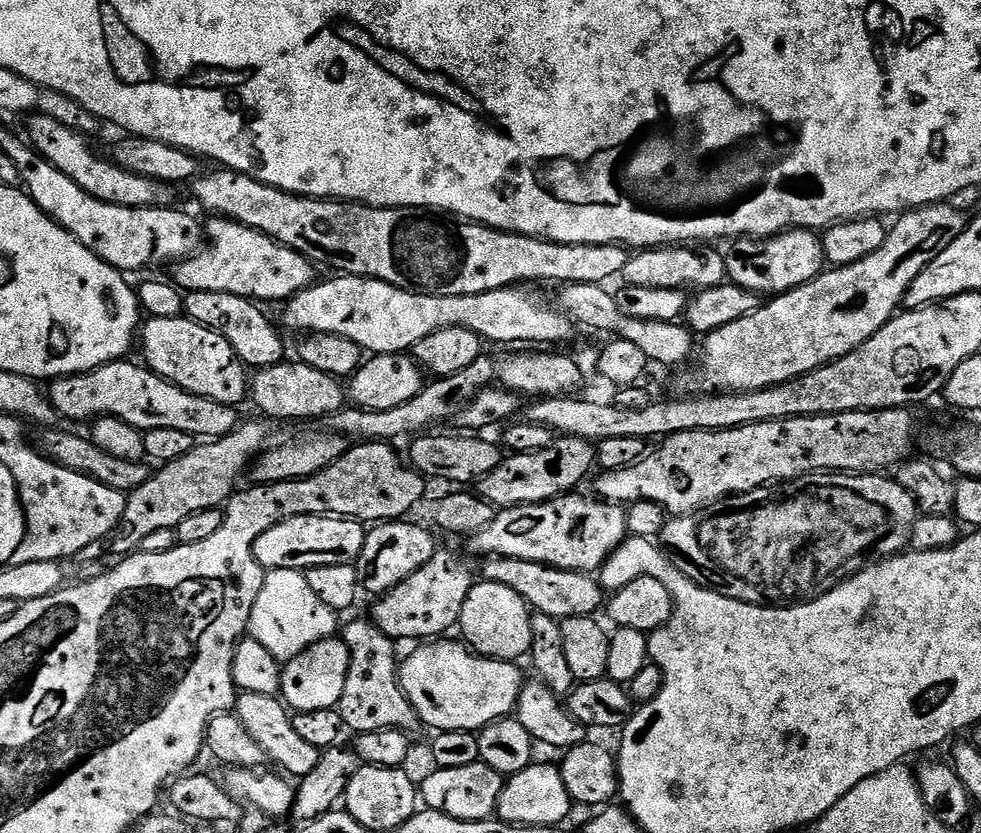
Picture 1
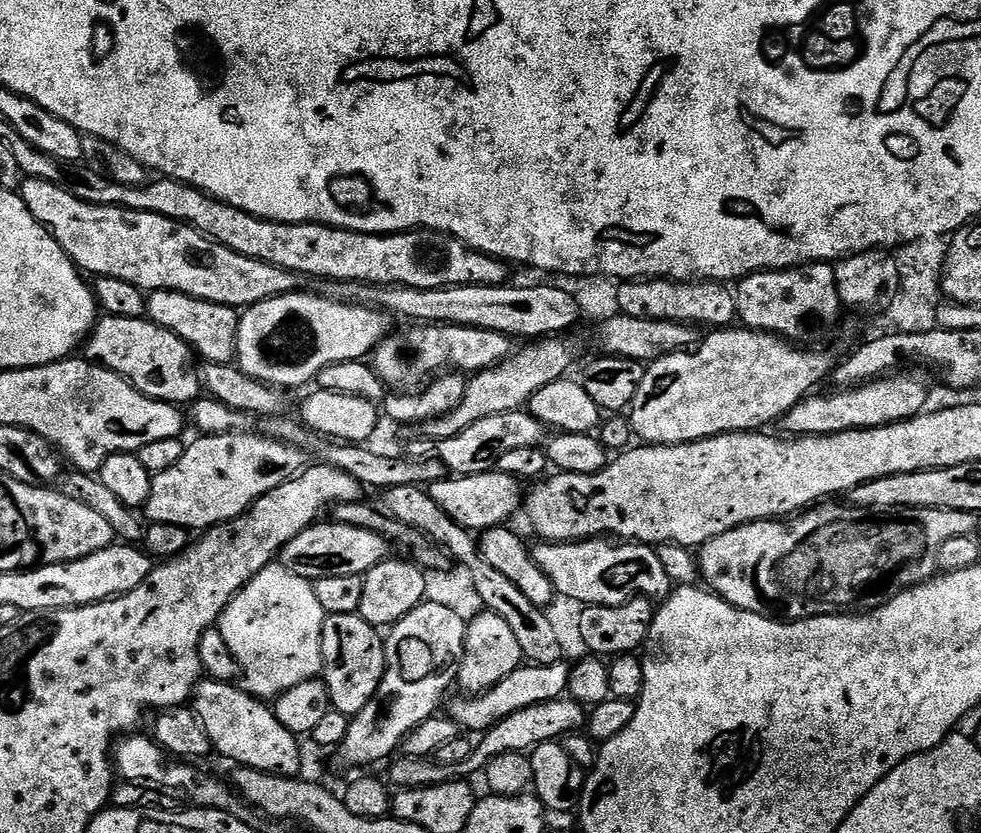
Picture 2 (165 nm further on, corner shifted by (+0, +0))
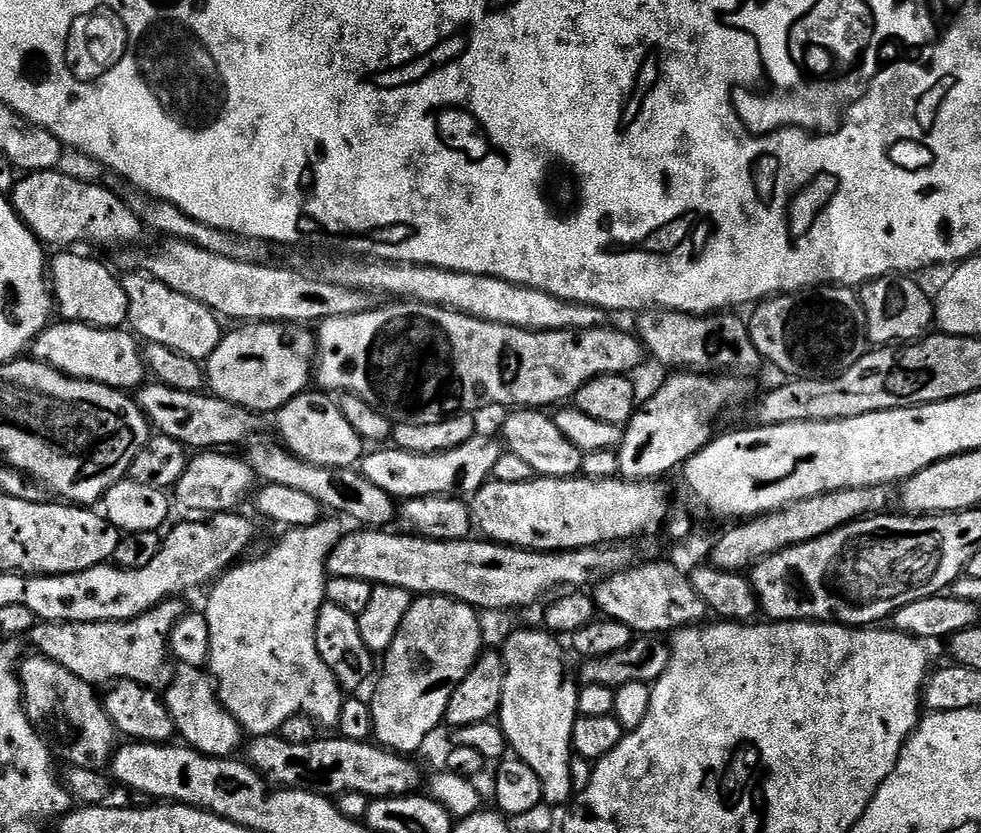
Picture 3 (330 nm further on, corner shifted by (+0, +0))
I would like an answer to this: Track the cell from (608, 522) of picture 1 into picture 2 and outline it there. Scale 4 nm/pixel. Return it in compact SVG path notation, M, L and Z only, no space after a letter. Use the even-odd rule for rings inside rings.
M608 538L574 540L571 542L540 542L531 549L534 562L550 578L553 589L568 600L577 600L577 605L601 604L602 606L622 606L635 596L644 596L647 600L660 602L673 591L672 579L666 574L662 562L658 562L656 548L639 542L613 542Z

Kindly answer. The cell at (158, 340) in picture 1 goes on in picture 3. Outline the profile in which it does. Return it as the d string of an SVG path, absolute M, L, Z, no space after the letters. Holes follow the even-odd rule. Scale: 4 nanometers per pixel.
M52 322L32 341L30 356L40 364L48 364L74 380L89 380L111 388L136 390L146 380L141 341L124 328L95 328L89 324Z

